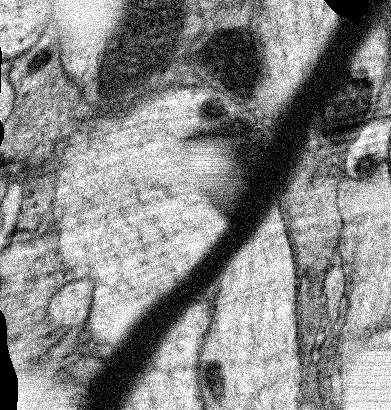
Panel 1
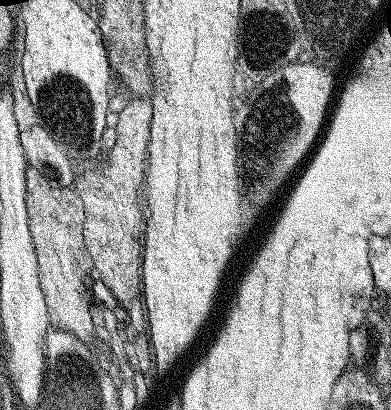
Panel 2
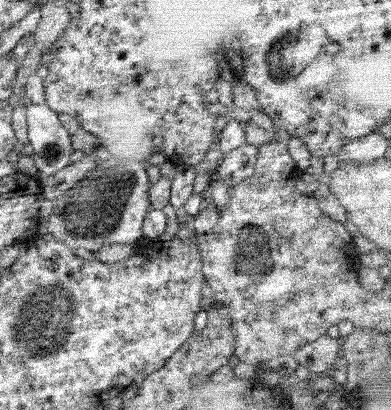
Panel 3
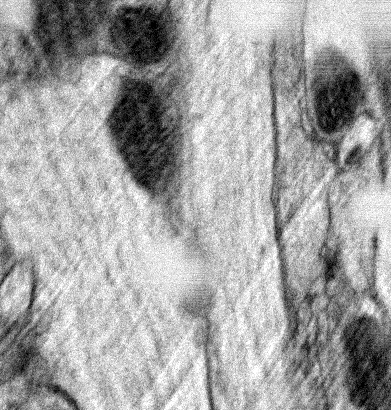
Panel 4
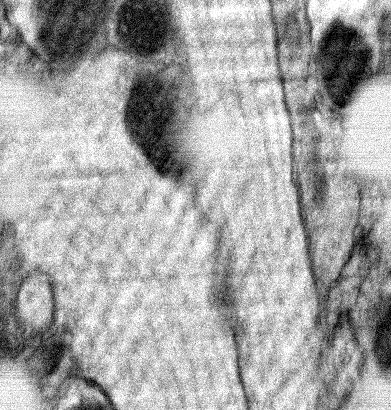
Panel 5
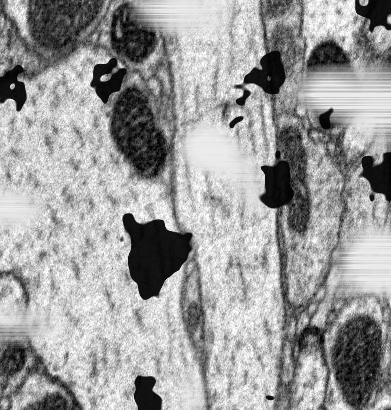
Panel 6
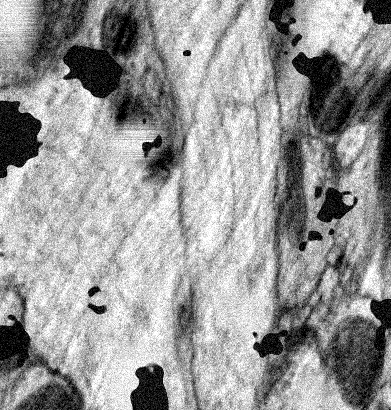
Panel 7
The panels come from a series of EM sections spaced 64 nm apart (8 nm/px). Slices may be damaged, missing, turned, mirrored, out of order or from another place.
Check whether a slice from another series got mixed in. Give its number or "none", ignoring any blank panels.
3

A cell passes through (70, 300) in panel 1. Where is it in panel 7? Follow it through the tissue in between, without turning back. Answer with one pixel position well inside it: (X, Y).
(1, 306)

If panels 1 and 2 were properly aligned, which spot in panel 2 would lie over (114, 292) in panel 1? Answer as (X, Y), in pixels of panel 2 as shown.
(345, 242)

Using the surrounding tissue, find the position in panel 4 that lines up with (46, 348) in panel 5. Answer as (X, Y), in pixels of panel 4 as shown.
(12, 351)

